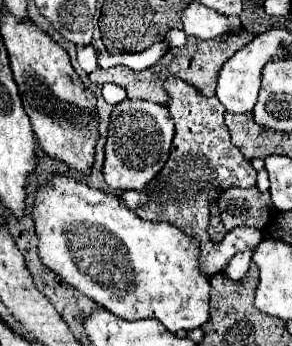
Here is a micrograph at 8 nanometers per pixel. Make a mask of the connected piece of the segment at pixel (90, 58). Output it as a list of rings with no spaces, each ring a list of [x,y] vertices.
[[[92,45],[88,47],[80,47],[78,49],[78,65],[86,71],[92,73],[98,69],[98,61],[96,61],[96,49]]]

